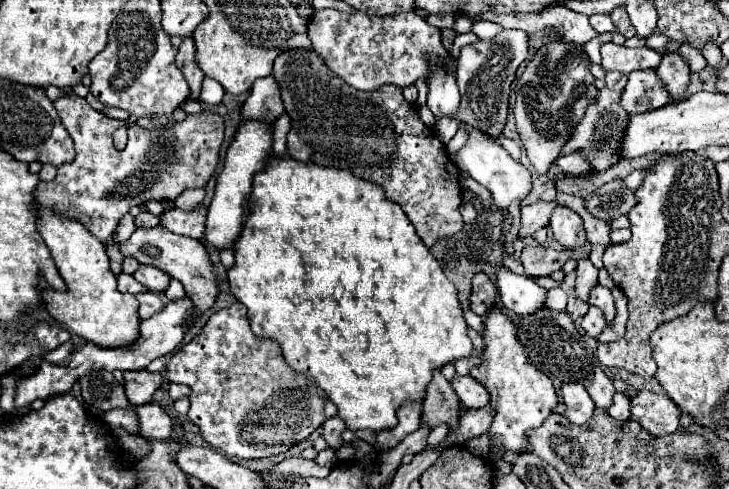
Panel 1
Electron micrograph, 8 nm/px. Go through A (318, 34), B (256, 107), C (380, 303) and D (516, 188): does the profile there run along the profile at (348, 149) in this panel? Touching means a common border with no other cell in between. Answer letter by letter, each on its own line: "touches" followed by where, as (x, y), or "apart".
A: touches (348, 83)
B: touches (280, 91)
C: touches (372, 184)
D: touches (456, 165)

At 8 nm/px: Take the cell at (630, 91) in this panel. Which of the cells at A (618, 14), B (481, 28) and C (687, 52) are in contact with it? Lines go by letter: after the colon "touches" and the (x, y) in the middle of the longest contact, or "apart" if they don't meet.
A: apart
B: apart
C: apart

